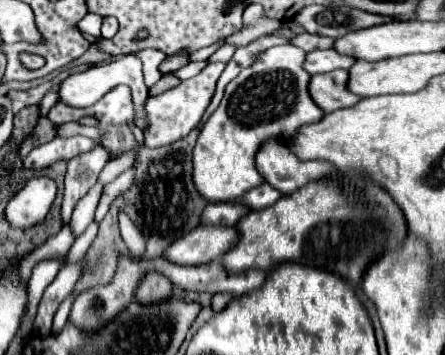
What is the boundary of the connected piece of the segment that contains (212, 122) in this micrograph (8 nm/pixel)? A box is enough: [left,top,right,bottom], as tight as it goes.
[193,44,323,202]

